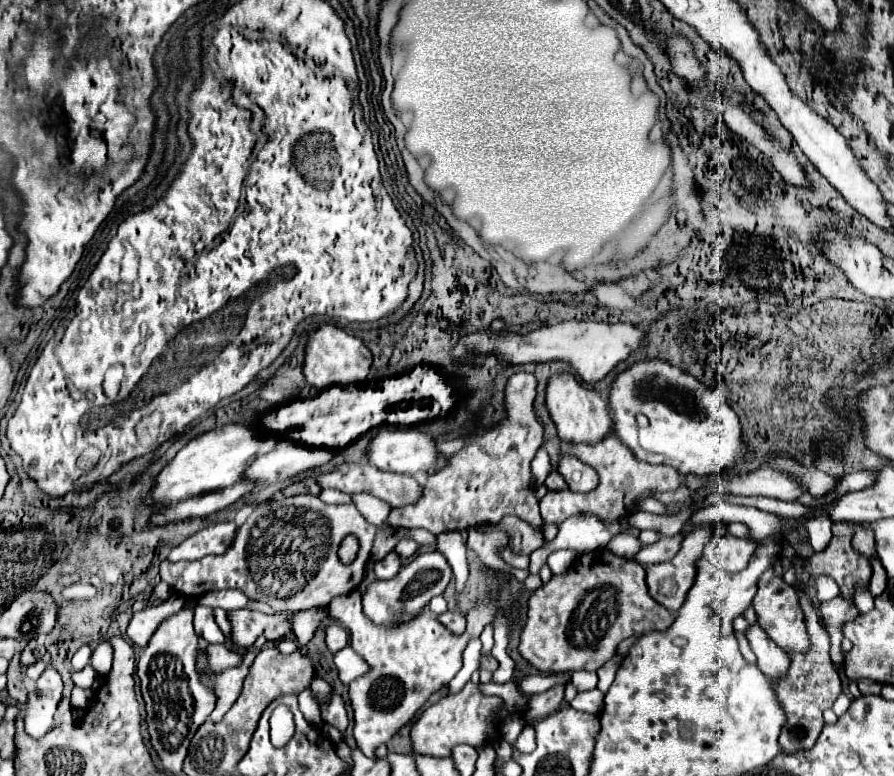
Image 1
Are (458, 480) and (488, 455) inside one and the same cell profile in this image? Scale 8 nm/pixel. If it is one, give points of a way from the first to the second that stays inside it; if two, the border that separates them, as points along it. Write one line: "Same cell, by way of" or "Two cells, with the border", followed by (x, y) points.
Same cell, by way of (467, 466)

